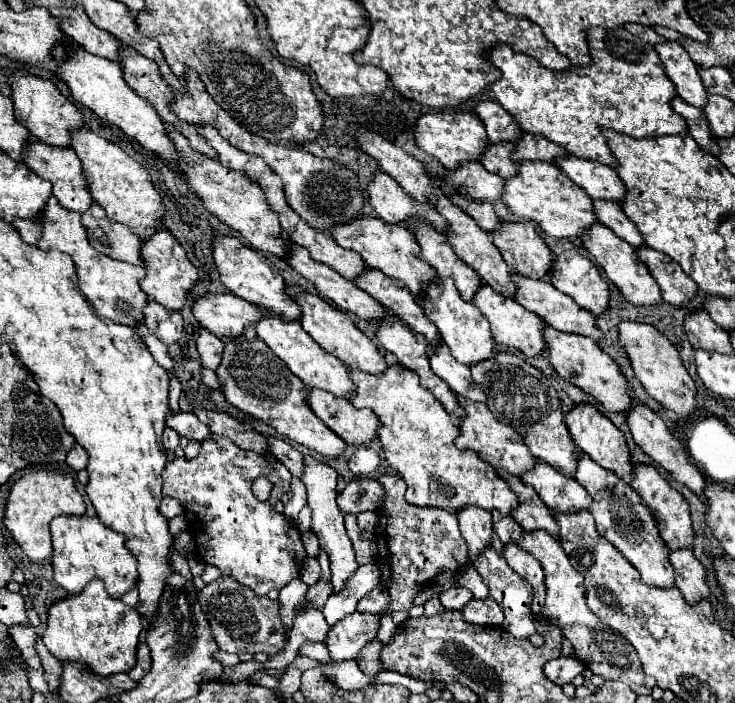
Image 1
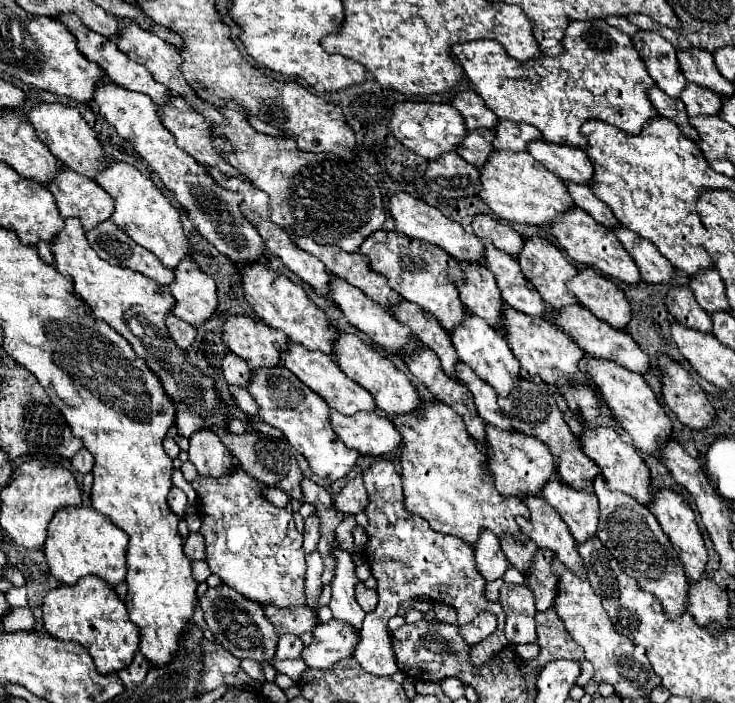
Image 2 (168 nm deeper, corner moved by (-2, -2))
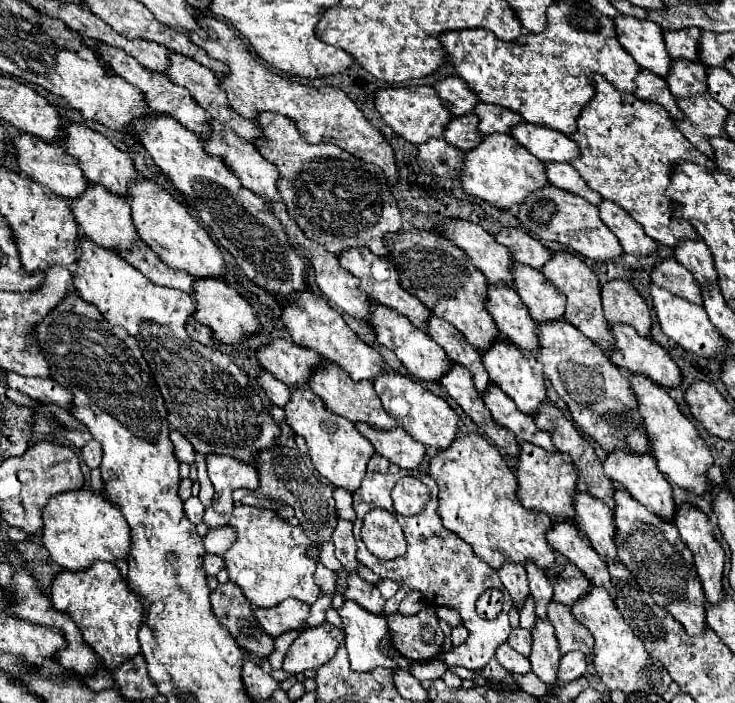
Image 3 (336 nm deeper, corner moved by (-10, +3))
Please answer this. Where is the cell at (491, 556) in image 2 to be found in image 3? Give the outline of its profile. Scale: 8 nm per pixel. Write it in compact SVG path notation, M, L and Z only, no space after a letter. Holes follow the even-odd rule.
M505 564L497 574L499 574L505 590L511 594L515 608L521 610L523 604L525 604L525 600L527 600L527 596L529 596L525 568L519 566L519 564Z

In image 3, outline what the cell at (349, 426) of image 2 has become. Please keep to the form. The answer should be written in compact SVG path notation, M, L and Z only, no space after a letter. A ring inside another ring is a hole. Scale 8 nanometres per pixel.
M355 424L357 432L363 434L375 448L375 452L389 462L397 464L399 468L405 470L415 470L423 456L425 456L425 446L419 444L417 440L411 440L403 428L395 428L393 432L371 432L365 424Z

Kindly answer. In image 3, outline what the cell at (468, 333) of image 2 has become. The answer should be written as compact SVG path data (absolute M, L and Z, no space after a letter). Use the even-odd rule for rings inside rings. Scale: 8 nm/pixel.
M507 338L495 340L495 344L483 352L483 364L489 372L489 378L495 386L499 386L523 414L535 416L539 406L547 400L547 390L545 390L545 376L543 376L543 366L537 362L533 352L525 352L511 344Z

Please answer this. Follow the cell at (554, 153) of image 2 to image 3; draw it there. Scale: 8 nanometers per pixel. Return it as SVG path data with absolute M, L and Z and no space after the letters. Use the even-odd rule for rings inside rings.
M523 122L511 128L511 136L533 156L545 162L571 162L579 156L577 144L553 128Z

